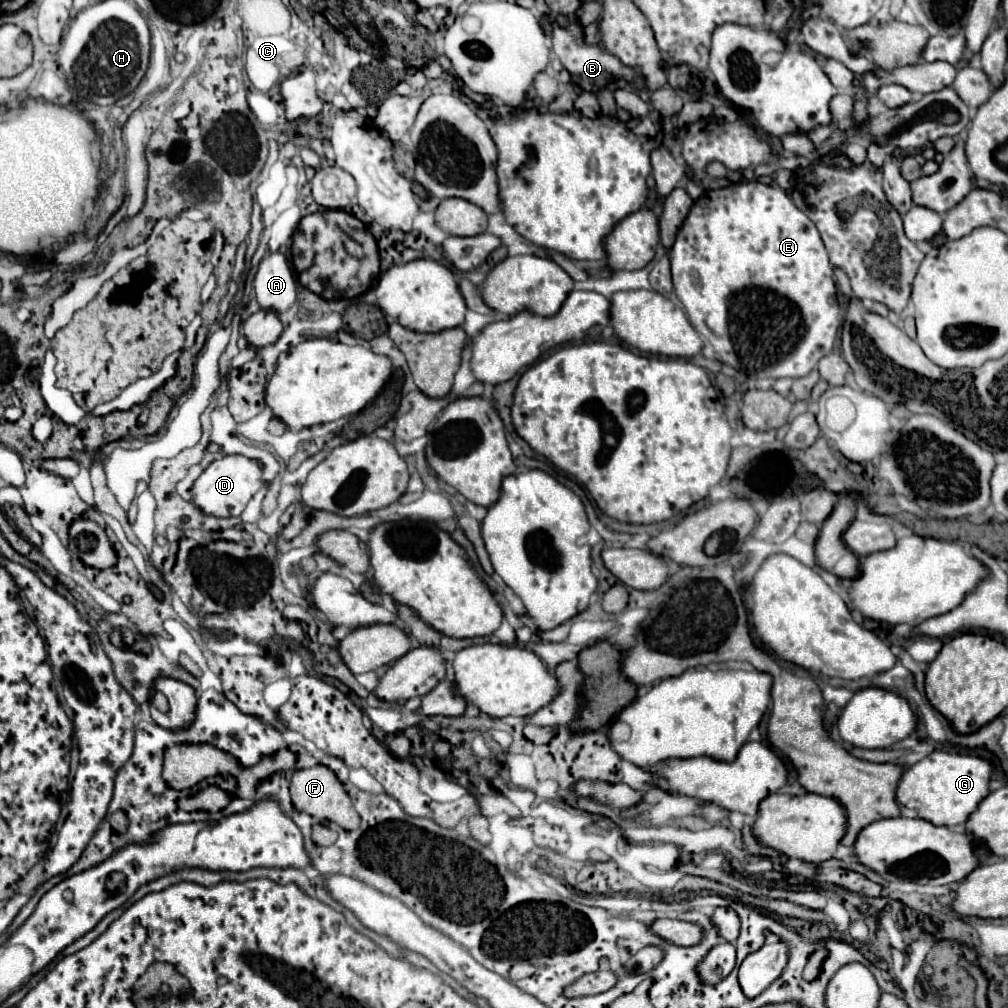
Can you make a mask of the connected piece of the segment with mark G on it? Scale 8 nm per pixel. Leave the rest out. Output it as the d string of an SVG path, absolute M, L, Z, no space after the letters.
M935 750L931 756L919 760L903 772L897 786L897 800L901 806L915 808L919 818L933 822L935 826L959 826L977 810L979 802L989 796L989 780L993 776L993 764L973 754L951 754Z

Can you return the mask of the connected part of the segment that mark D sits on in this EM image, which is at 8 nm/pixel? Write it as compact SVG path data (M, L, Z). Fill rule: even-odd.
M223 456L219 460L213 460L203 474L195 480L193 492L195 492L195 506L199 506L205 514L213 516L239 516L247 502L263 488L263 470L259 460L247 458L247 456Z

